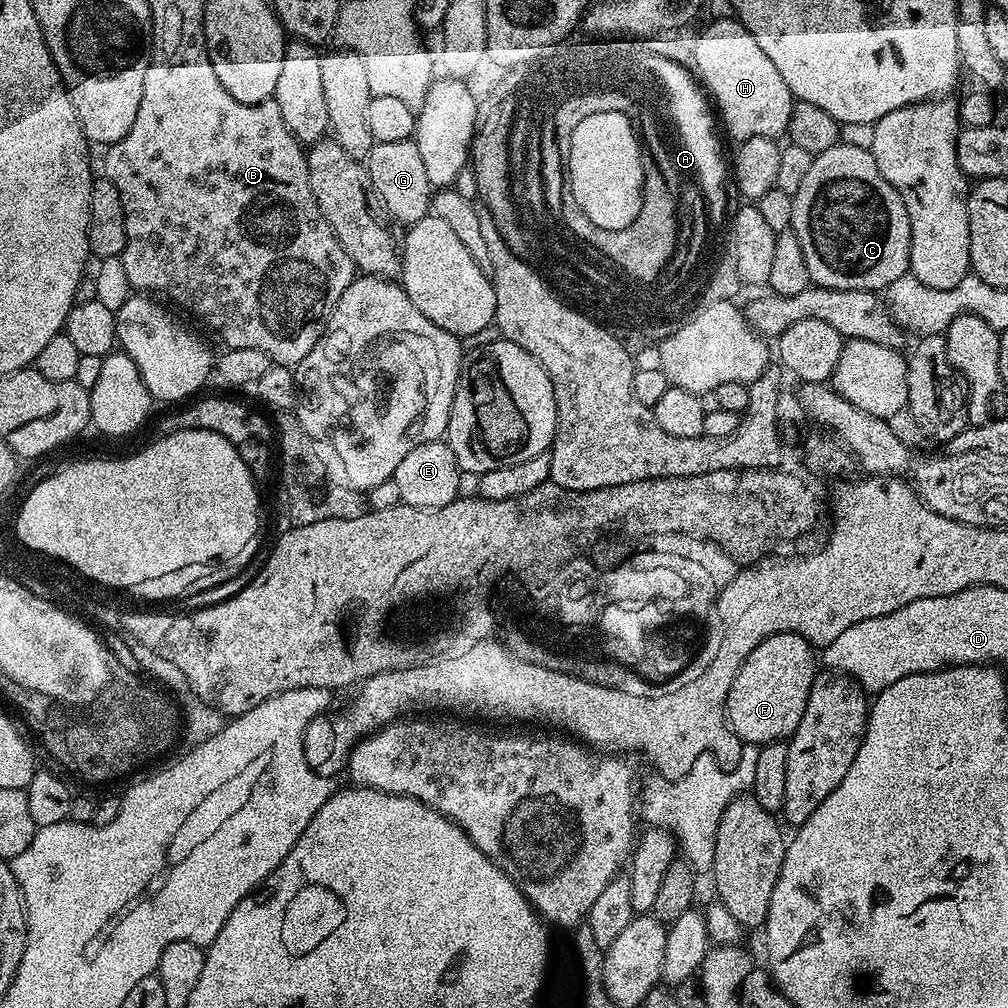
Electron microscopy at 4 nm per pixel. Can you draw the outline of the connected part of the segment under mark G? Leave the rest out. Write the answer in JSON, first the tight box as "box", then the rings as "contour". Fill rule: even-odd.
{"box":[366,139,434,226],"contour":[[[415,139],[373,143],[366,157],[366,167],[377,198],[397,225],[411,226],[429,215],[434,189],[426,178],[426,165],[422,162],[422,154],[418,154]]]}

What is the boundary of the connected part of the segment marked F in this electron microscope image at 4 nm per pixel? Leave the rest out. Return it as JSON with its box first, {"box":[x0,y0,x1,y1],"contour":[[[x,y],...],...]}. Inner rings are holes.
{"box":[724,632,817,746],"contour":[[[779,632],[764,639],[750,652],[734,674],[734,682],[730,686],[730,694],[724,707],[733,737],[737,736],[744,744],[759,746],[784,742],[791,738],[794,730],[798,730],[798,722],[802,722],[802,710],[806,710],[806,698],[810,698],[810,690],[817,677],[811,651],[813,652],[811,644],[800,635]]]}

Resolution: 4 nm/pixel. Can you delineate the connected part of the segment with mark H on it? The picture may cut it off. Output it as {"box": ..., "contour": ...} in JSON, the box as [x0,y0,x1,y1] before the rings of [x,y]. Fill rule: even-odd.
{"box":[692,19,794,141],"contour":[[[731,19],[714,21],[697,38],[692,48],[692,56],[696,59],[695,75],[714,101],[718,116],[720,111],[724,128],[733,136],[733,141],[749,140],[755,136],[776,140],[788,130],[794,103],[792,91],[762,46],[754,42],[754,34],[750,34],[739,19]]]}

